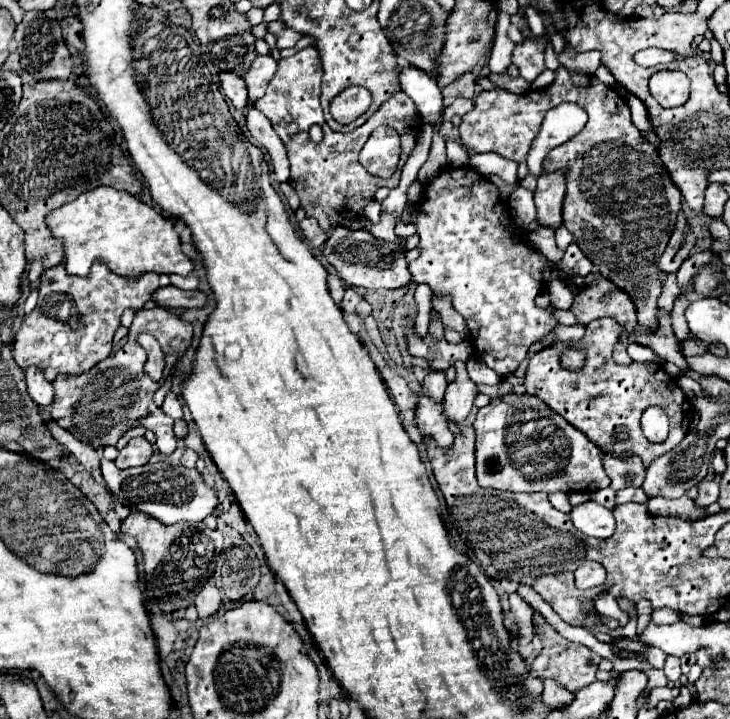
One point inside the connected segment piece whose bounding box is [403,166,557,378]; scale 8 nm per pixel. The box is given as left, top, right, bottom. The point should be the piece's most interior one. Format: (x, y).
(492, 278)

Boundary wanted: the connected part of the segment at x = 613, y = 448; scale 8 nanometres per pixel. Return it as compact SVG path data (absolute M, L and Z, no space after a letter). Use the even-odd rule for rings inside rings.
M597 318L587 324L585 336L575 344L587 352L587 362L581 370L565 370L561 366L561 354L569 348L565 344L555 344L539 350L531 356L525 382L529 396L537 396L553 412L559 412L569 424L579 428L593 440L605 454L625 458L639 456L647 468L657 456L675 448L685 434L693 418L693 404L675 384L675 380L665 372L661 364L655 362L633 362L629 366L619 366L611 360L611 350L617 344L621 326L609 318ZM649 406L659 406L669 416L669 438L661 444L649 442L639 426L641 414Z

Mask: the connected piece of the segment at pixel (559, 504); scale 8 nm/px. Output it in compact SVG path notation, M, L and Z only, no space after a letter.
M555 492L555 494L549 494L549 502L551 502L557 510L561 510L561 512L569 512L569 510L571 510L567 492Z

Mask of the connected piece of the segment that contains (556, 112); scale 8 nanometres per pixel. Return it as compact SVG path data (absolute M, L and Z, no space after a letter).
M559 104L547 112L541 132L533 140L533 146L527 154L527 166L533 176L539 176L543 170L543 158L547 152L567 142L583 130L587 122L587 112L577 104Z

